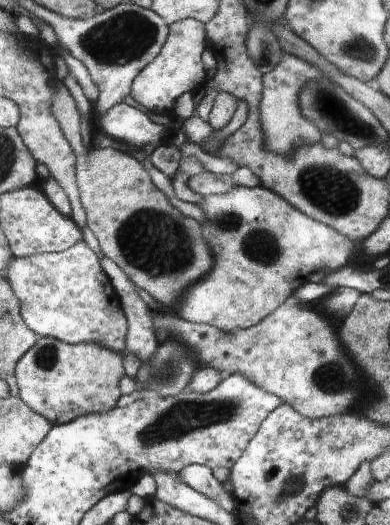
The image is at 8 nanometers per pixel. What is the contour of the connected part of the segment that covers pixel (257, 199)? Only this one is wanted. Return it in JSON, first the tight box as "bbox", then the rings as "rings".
{"bbox":[176,185,356,332],"rings":[[[262,185],[253,188],[235,187],[225,195],[207,195],[200,206],[208,215],[208,223],[204,223],[204,237],[208,237],[208,245],[216,249],[216,261],[220,261],[220,265],[216,265],[216,273],[212,273],[212,277],[204,277],[204,281],[200,281],[196,287],[189,286],[176,310],[188,321],[216,325],[225,332],[232,332],[236,328],[245,330],[246,327],[260,323],[278,305],[282,305],[290,293],[308,282],[314,271],[326,267],[332,271],[344,268],[356,247],[352,240],[308,217],[280,194]]]}

